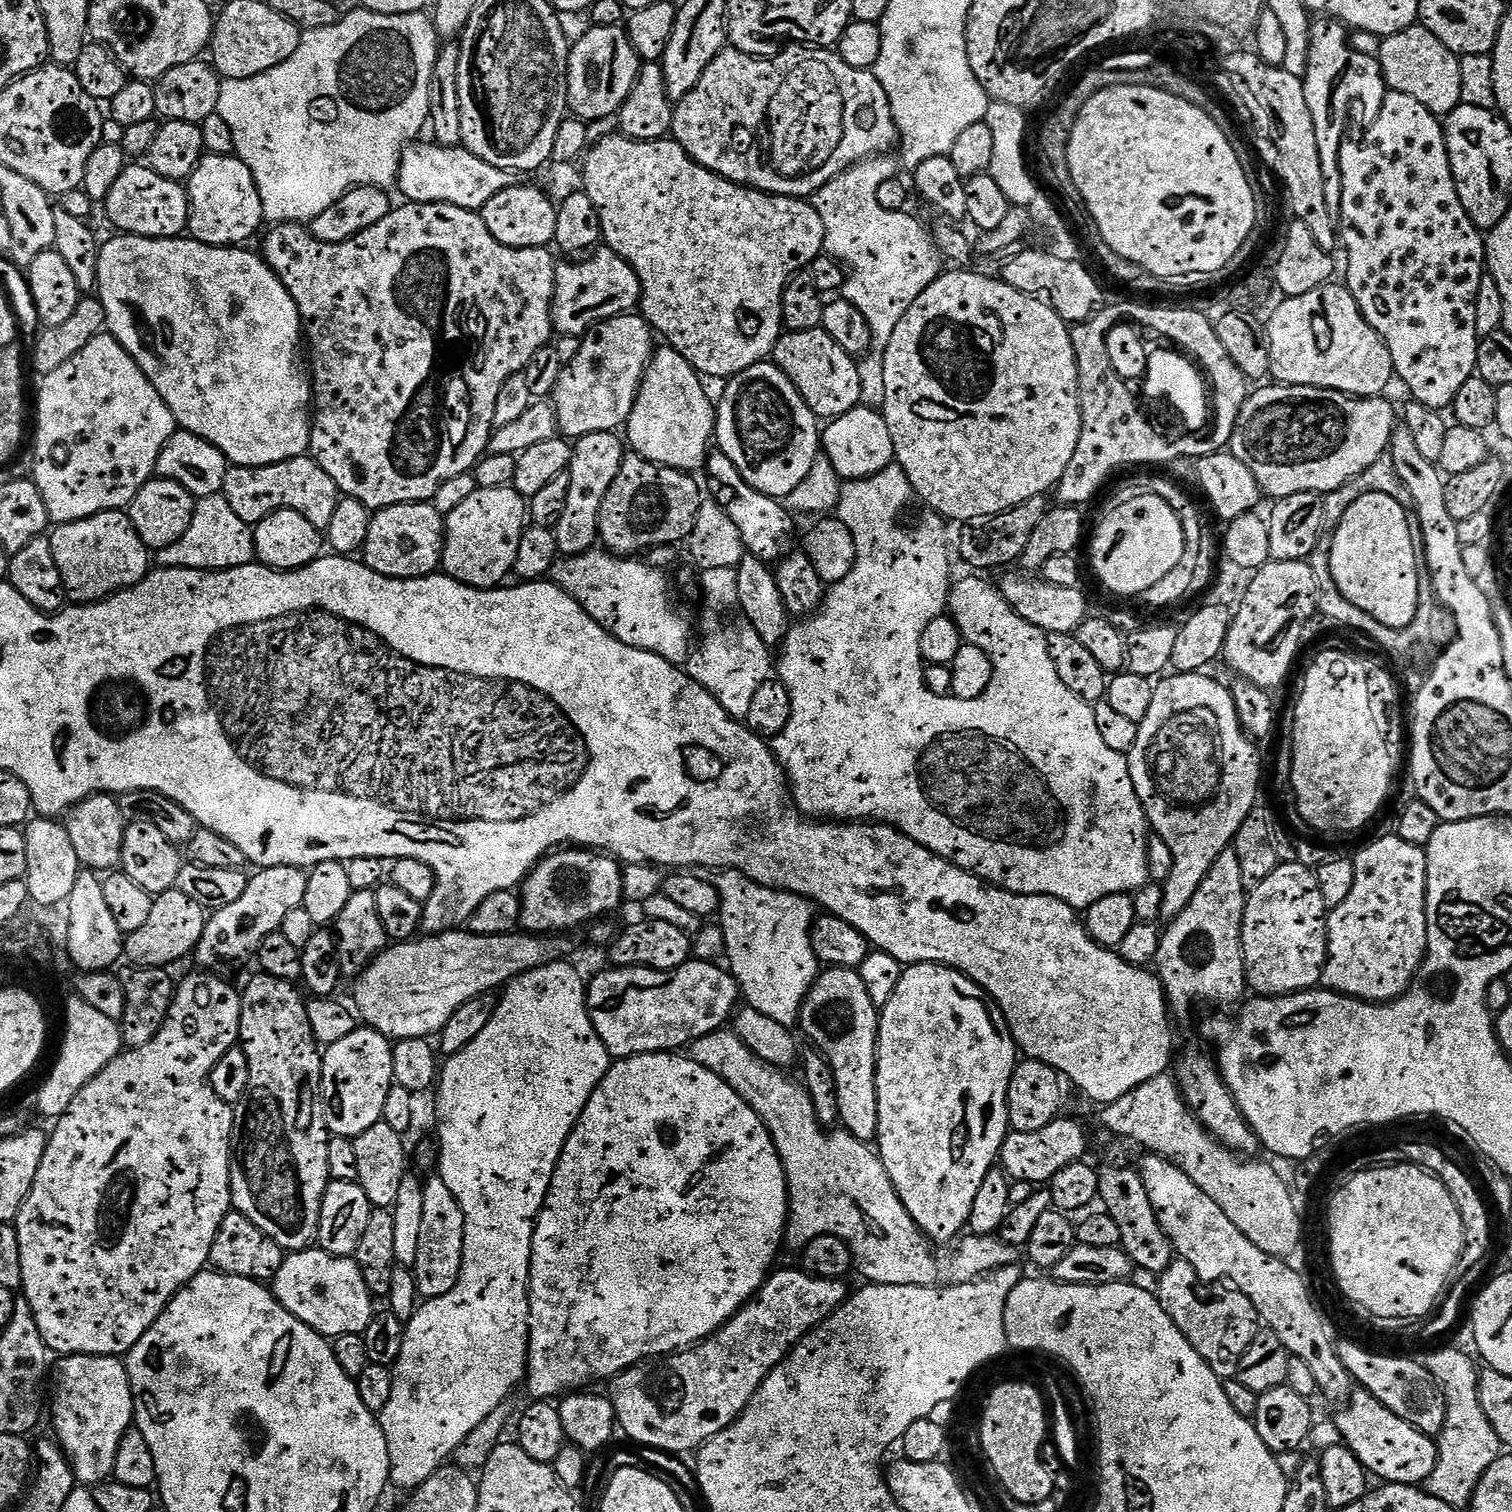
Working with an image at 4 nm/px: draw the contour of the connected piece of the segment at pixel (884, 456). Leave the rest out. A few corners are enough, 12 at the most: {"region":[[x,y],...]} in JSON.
{"region":[[857,406],[822,428],[841,481],[893,467],[883,411]]}

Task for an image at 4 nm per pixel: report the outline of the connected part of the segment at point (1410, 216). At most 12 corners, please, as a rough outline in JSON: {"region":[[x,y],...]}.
{"region":[[1441,121],[1340,152],[1346,287],[1411,399],[1476,372],[1486,240]]}

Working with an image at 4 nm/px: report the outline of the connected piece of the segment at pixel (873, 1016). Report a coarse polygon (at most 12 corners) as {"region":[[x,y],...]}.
{"region":[[821,971],[798,1028],[832,1069],[855,1140],[878,1130],[881,1009],[859,971]]}

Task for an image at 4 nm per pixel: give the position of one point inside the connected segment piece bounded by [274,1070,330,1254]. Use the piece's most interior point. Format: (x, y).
(309, 1141)

